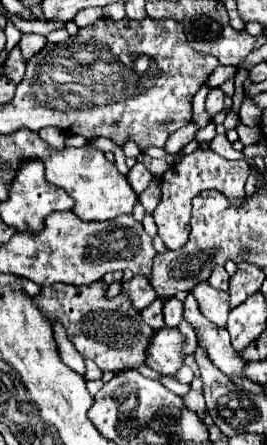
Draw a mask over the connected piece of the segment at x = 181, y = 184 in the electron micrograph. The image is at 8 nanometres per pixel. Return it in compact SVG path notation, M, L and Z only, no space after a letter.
M197 149L191 155L181 157L161 179L163 197L155 209L155 223L159 227L159 237L167 249L181 249L189 237L189 217L191 217L191 199L203 189L215 189L223 193L235 207L245 199L245 181L249 177L249 163L245 159L229 161L213 153L211 149Z

